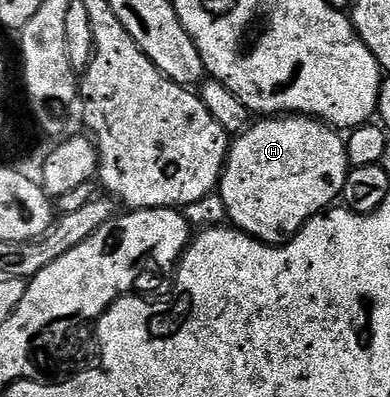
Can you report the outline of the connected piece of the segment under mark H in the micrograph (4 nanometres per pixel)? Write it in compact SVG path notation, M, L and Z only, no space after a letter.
M267 116L248 126L246 132L238 135L238 137L230 143L227 151L227 162L223 166L223 177L219 180L217 193L221 196L221 200L225 204L227 217L230 225L234 227L234 229L242 230L243 233L248 234L250 238L257 239L258 242L282 244L290 242L291 239L294 238L295 233L297 233L310 218L317 217L318 214L324 213L324 211L334 207L336 203L340 201L343 189L345 188L348 169L347 144L344 135L336 130L334 126L329 126L317 118L309 118L306 116Z

